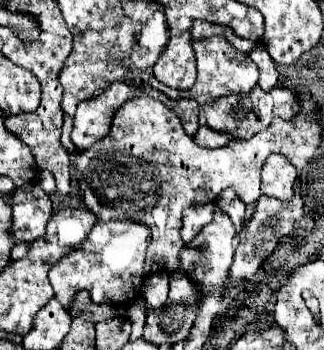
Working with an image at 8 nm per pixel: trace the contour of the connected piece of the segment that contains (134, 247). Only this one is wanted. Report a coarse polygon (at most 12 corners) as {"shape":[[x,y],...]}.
{"shape":[[97,221],[85,245],[49,271],[69,307],[141,297],[151,231]]}

